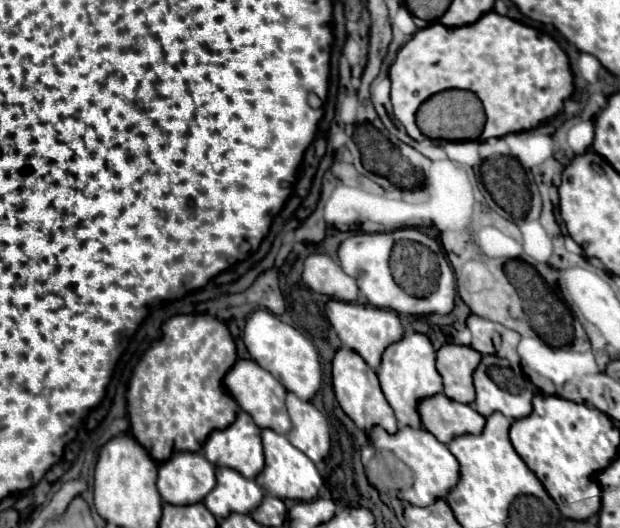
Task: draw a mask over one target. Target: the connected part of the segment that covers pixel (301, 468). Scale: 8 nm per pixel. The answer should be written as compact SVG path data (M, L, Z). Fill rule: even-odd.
M264 429L261 431L261 440L263 445L266 465L257 476L256 482L264 491L270 495L276 495L280 499L294 499L294 501L312 501L318 495L318 489L322 485L322 477L316 471L314 463L298 451L284 435Z

